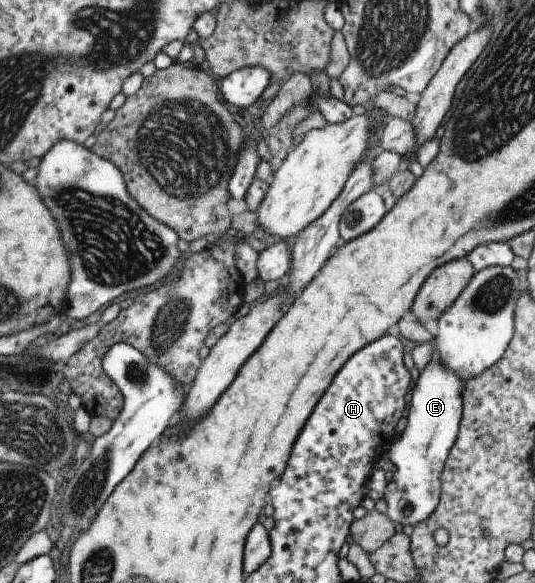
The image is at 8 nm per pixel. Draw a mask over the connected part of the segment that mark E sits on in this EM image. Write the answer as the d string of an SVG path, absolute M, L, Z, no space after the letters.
M433 348L433 357L411 390L408 425L387 454L396 471L386 484L383 498L388 508L387 515L395 523L414 526L426 521L438 506L440 475L449 450L456 442L463 417L464 388L465 380L459 379L454 371L449 371L434 354Z

